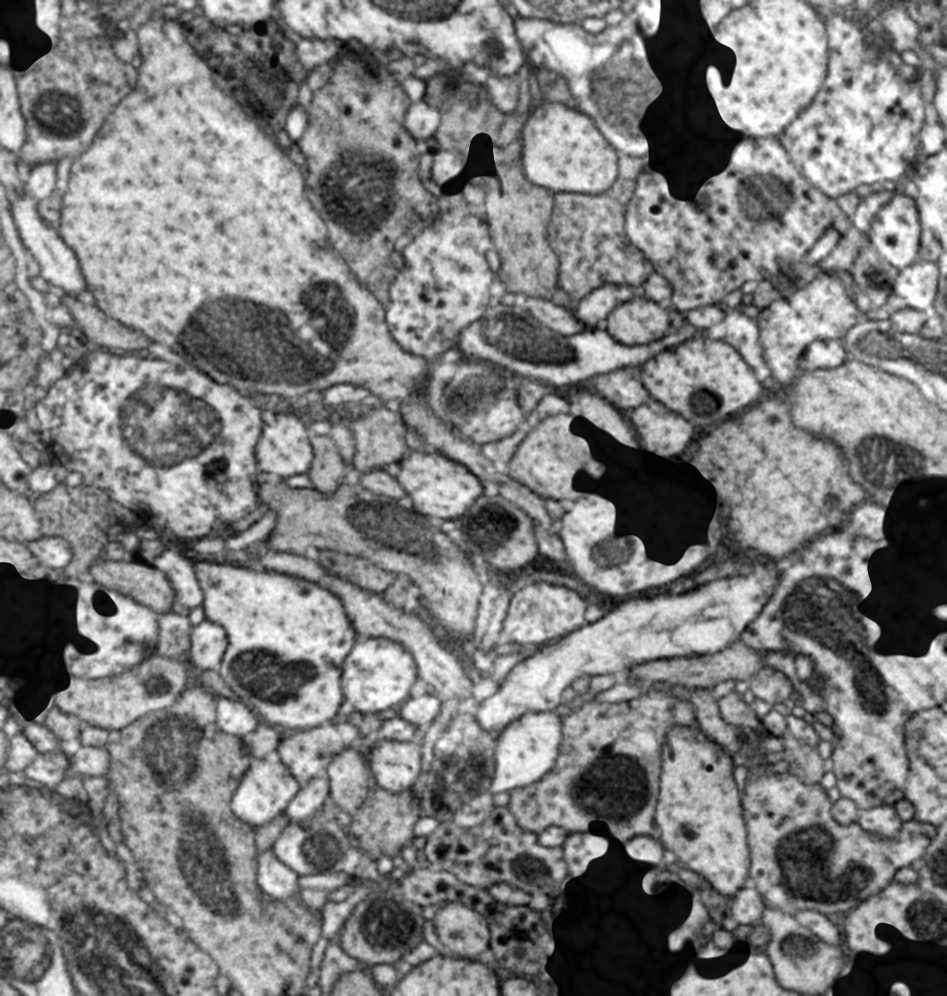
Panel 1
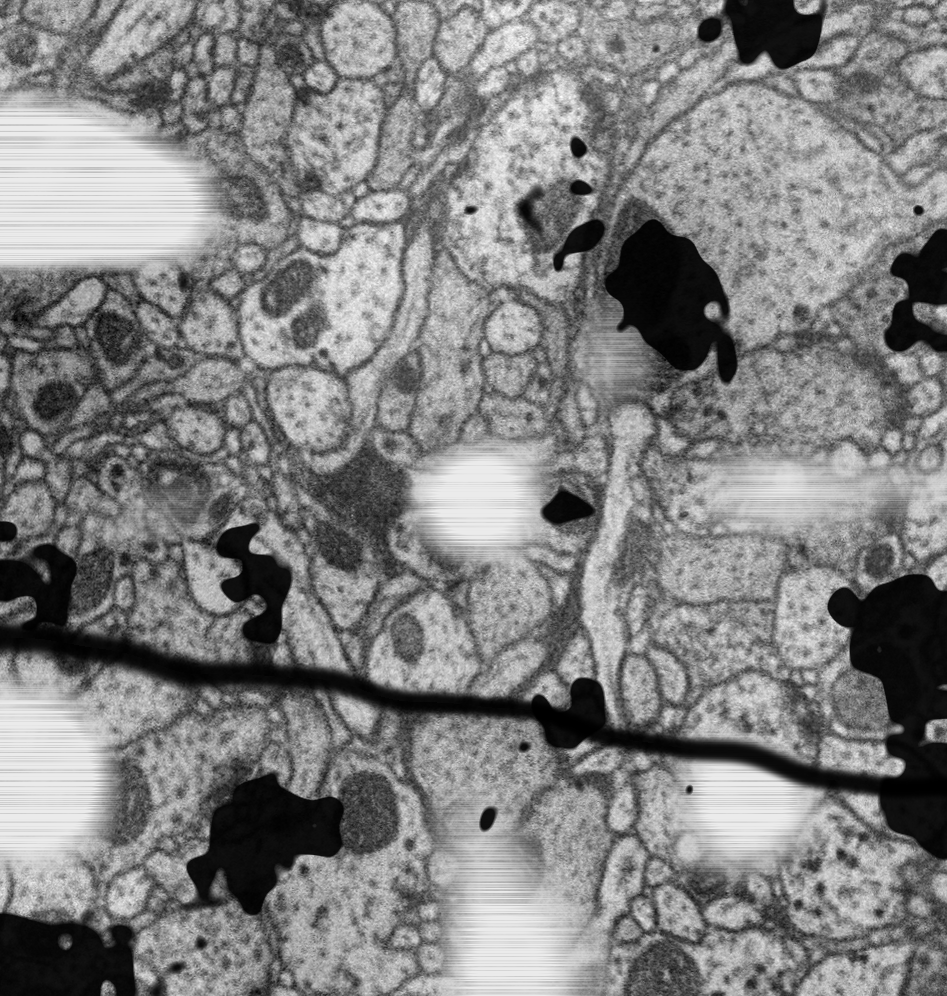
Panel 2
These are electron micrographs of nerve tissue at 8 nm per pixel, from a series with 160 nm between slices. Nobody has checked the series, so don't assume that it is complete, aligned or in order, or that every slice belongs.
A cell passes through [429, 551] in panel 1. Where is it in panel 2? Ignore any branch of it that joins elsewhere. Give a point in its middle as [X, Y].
[452, 381]

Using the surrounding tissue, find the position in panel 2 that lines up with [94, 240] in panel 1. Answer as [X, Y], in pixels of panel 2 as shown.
[736, 126]

